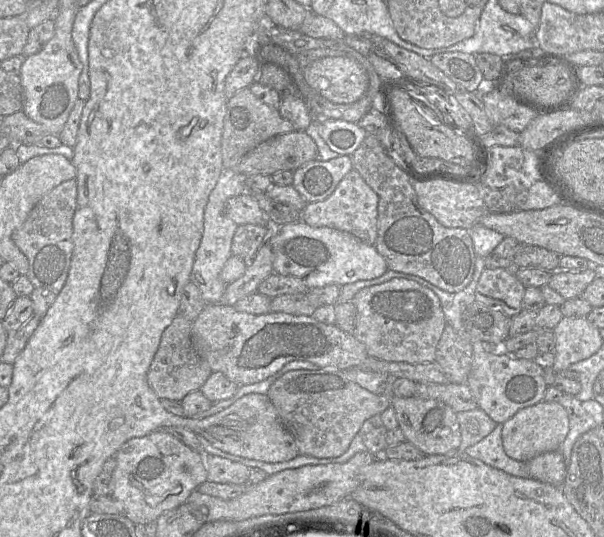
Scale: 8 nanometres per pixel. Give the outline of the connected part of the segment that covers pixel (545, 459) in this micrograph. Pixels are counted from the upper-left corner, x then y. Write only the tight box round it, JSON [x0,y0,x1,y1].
[527,451,567,487]

